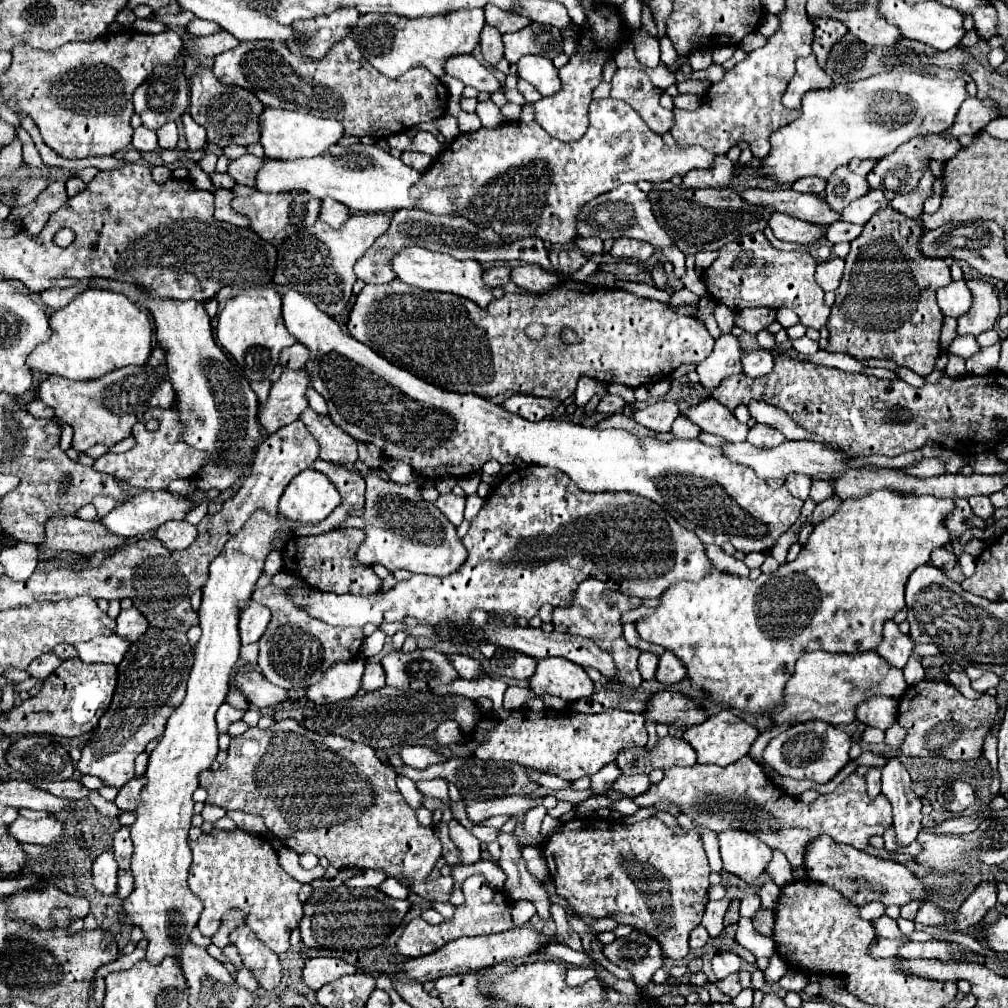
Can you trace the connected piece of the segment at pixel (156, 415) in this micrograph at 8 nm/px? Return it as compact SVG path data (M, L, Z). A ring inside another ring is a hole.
M152 409L148 411L142 421L138 421L134 425L132 435L136 437L136 445L122 455L116 453L106 453L100 459L94 461L94 469L98 473L108 473L118 481L124 481L132 487L140 487L140 489L150 489L150 491L158 491L158 489L166 489L170 485L170 481L174 479L194 479L196 469L200 469L206 463L204 451L192 451L192 447L188 447L186 443L180 441L180 421L178 421L178 411L172 409ZM148 419L158 419L160 427L156 431L148 431L146 429L146 421Z

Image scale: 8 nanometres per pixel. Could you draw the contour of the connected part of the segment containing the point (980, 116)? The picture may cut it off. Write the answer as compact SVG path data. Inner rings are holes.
M968 97L960 107L960 115L956 117L956 123L952 125L952 137L976 135L976 131L980 133L986 127L986 123L990 123L998 115L1000 111L992 99Z

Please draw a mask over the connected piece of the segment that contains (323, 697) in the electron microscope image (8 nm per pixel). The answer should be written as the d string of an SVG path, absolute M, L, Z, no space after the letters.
M356 657L346 661L332 663L320 683L308 687L306 697L314 701L316 705L326 703L338 703L342 699L350 699L356 695L356 691L362 687L362 673L364 673L364 659Z

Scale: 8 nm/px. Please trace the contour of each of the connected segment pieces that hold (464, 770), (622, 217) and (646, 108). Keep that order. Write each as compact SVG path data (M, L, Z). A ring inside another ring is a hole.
M474 755L448 759L448 761L440 763L440 765L430 765L430 767L426 767L426 769L414 769L414 767L408 767L408 765L394 768L388 762L383 763L393 771L396 771L396 773L402 773L402 775L410 777L412 781L442 777L442 779L446 779L448 783L452 783L452 785L458 787L462 799L472 799L472 801L488 801L488 799L506 797L506 795L512 795L512 793L528 795L528 793L532 793L532 791L536 791L536 789L540 787L540 785L528 775L530 769L524 767L524 765L518 765L518 763L512 763L512 761L482 761L482 759L476 759Z
M624 183L614 191L608 191L590 203L586 203L578 215L578 235L596 235L600 239L640 239L650 243L654 249L670 247L674 241L668 237L668 233L662 229L662 225L656 221L648 195L638 189L638 185Z
M618 69L612 79L610 97L628 103L642 117L642 121L658 135L668 133L674 125L674 113L658 103L660 95L654 91L654 85L644 71Z

